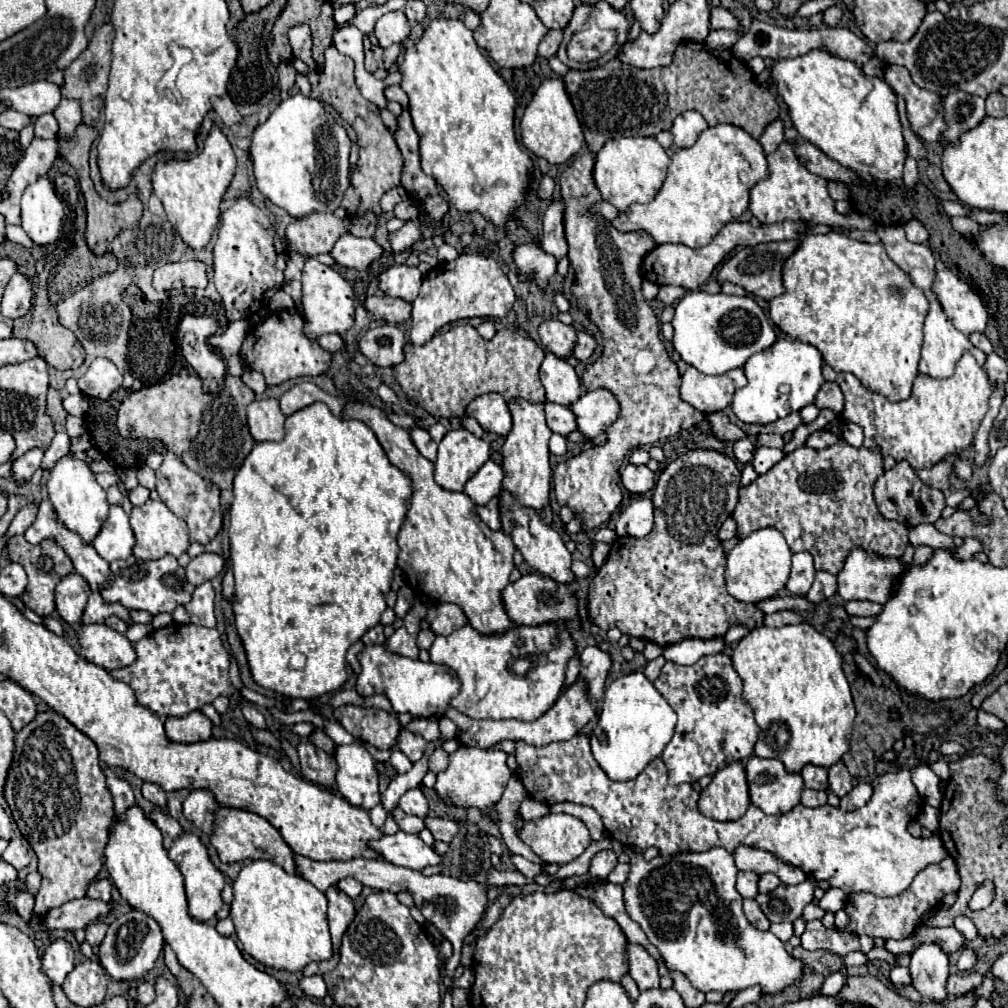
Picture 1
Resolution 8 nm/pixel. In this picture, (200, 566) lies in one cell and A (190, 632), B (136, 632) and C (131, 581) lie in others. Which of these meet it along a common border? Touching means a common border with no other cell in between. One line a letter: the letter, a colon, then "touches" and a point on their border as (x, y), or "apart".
A: apart
B: apart
C: touches (187, 578)

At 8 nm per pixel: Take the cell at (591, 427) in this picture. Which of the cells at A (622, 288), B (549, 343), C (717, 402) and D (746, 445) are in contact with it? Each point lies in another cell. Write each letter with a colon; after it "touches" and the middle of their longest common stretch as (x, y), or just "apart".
A: touches (615, 397)
B: apart
C: apart
D: apart

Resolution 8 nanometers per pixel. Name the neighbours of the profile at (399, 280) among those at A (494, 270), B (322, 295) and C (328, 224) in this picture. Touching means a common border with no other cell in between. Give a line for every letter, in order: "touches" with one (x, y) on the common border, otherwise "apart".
A: touches (419, 289)
B: apart
C: apart

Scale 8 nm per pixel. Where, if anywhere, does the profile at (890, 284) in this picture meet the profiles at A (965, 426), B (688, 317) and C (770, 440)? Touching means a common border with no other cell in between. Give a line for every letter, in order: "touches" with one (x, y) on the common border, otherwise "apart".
A: touches (879, 393)
B: touches (773, 324)
C: apart

